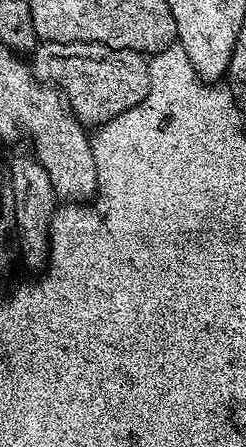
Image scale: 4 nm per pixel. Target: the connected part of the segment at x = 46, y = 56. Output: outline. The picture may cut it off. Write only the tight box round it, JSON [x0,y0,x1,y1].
[32,42,150,126]

